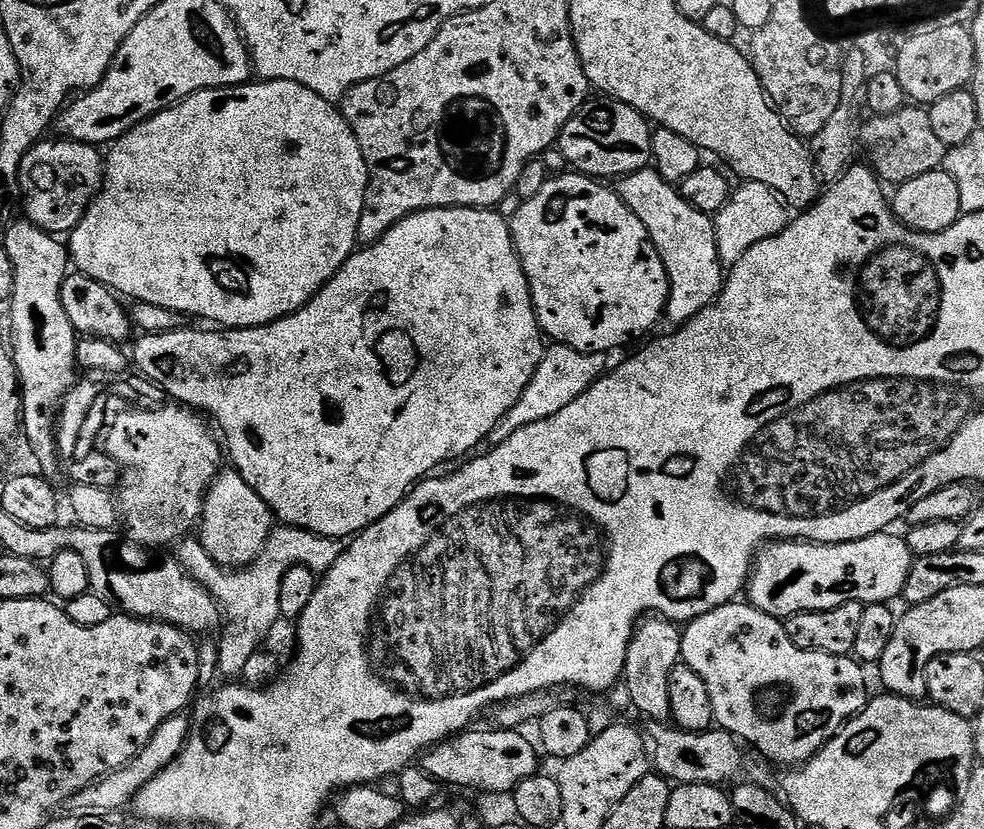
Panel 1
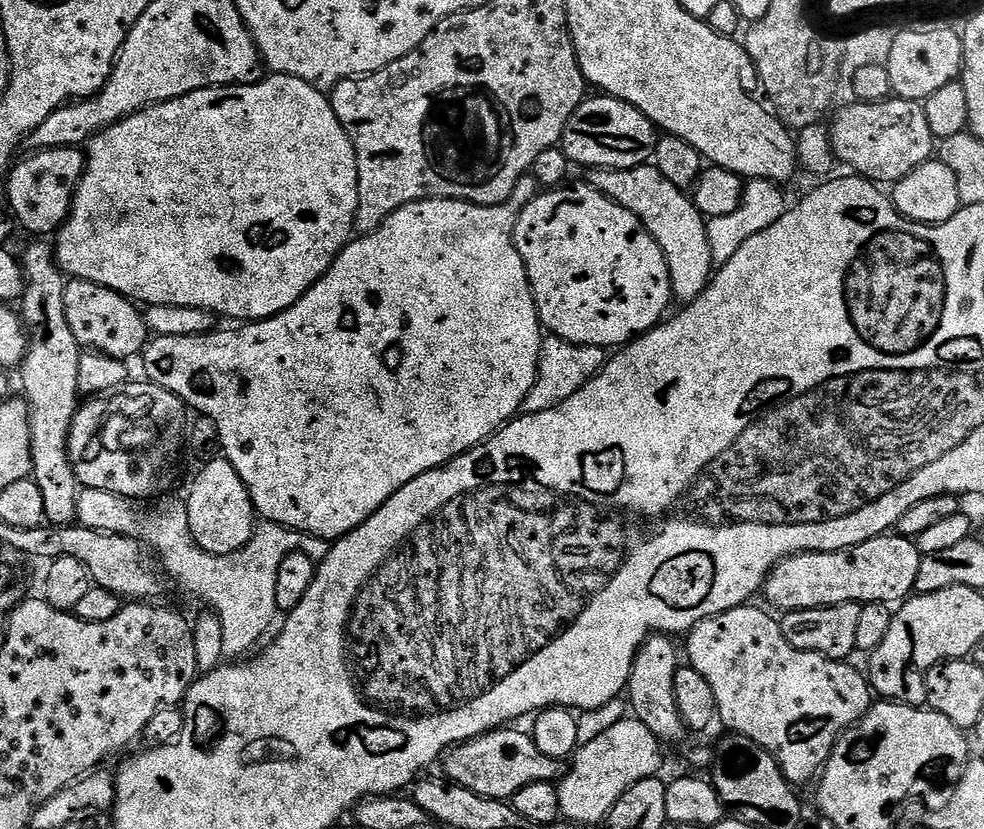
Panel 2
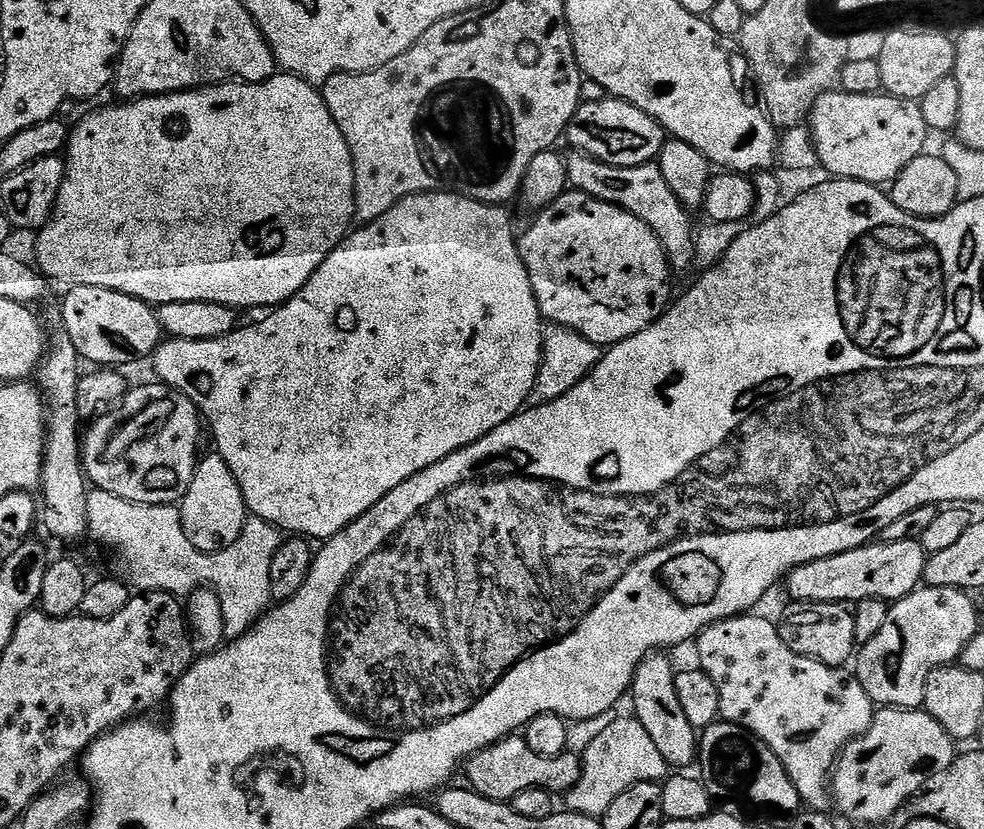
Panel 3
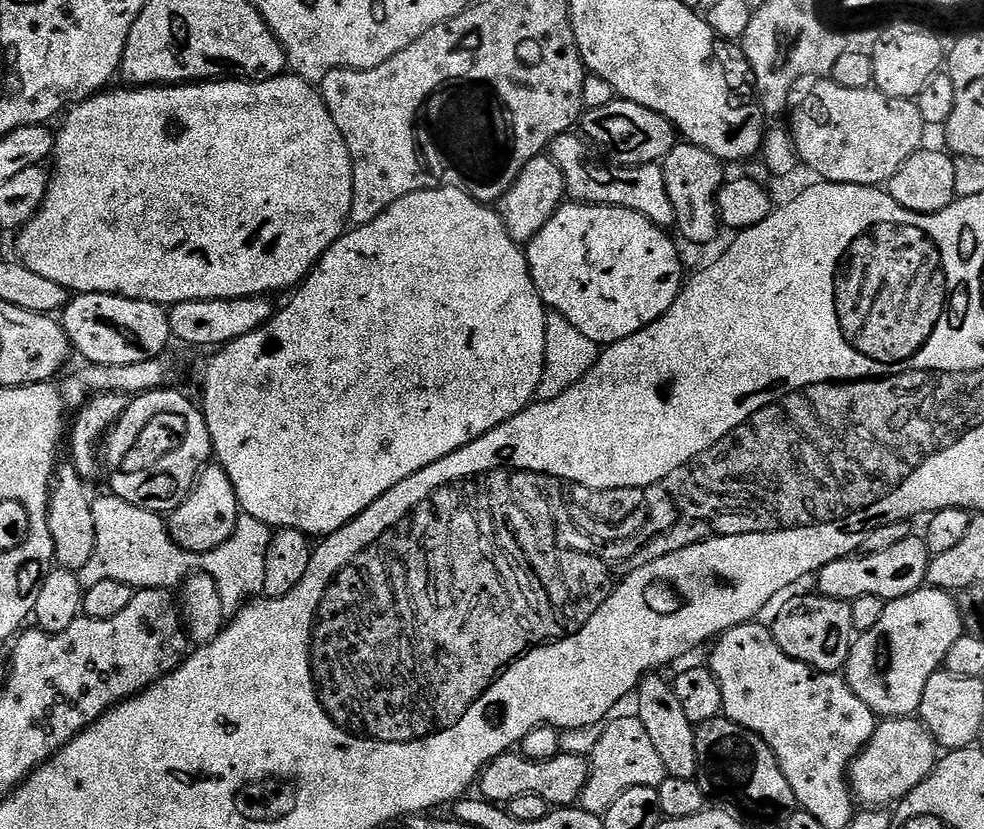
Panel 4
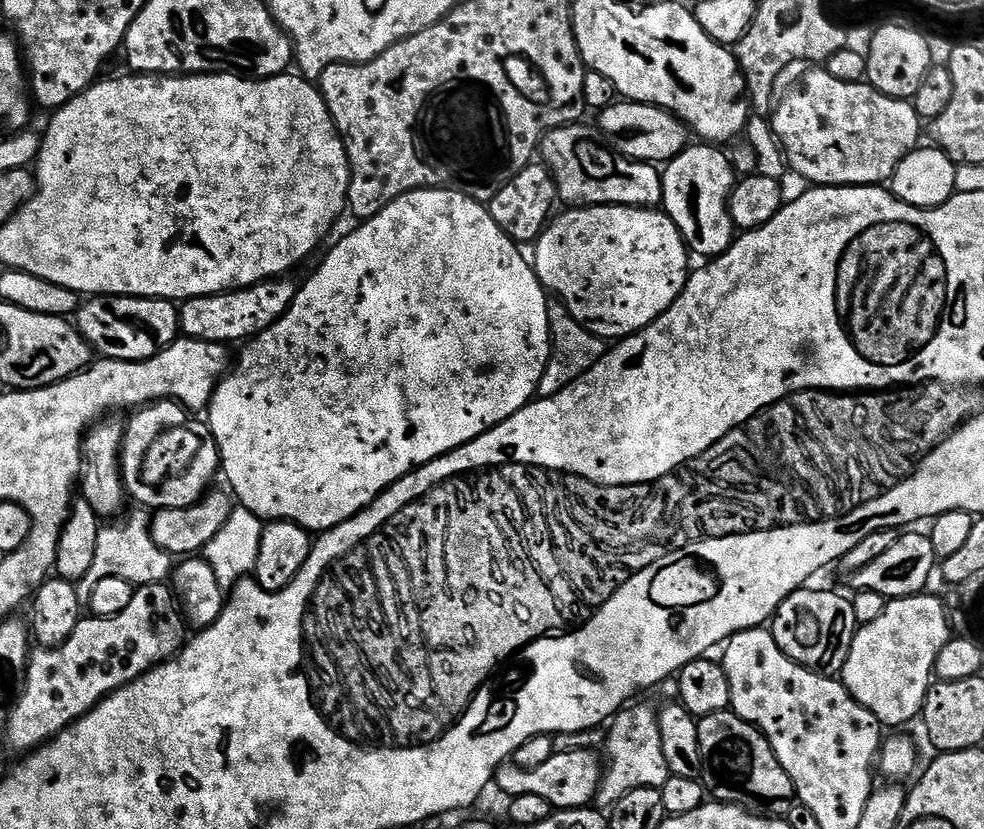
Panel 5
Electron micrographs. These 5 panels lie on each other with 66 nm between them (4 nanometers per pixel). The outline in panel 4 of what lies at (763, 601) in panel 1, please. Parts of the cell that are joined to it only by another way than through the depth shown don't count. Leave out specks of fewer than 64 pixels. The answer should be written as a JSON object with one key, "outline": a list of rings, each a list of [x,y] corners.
{"outline":[[[913,534],[908,539],[890,546],[890,550],[856,554],[851,558],[835,560],[820,569],[815,577],[819,595],[829,596],[835,600],[849,602],[874,594],[885,602],[897,600],[900,596],[909,596],[927,581],[930,553],[919,535]]]}

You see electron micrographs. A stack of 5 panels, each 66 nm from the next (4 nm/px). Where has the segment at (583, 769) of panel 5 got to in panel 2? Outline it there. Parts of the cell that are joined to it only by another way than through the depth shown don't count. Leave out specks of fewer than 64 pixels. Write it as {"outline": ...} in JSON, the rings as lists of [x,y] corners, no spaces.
{"outline":[[[516,726],[497,728],[495,732],[486,732],[483,736],[467,740],[465,744],[447,749],[443,764],[443,775],[451,783],[495,800],[511,801],[522,786],[530,786],[534,782],[556,782],[562,775],[561,761],[546,758],[531,735],[527,731],[519,732]]]}

